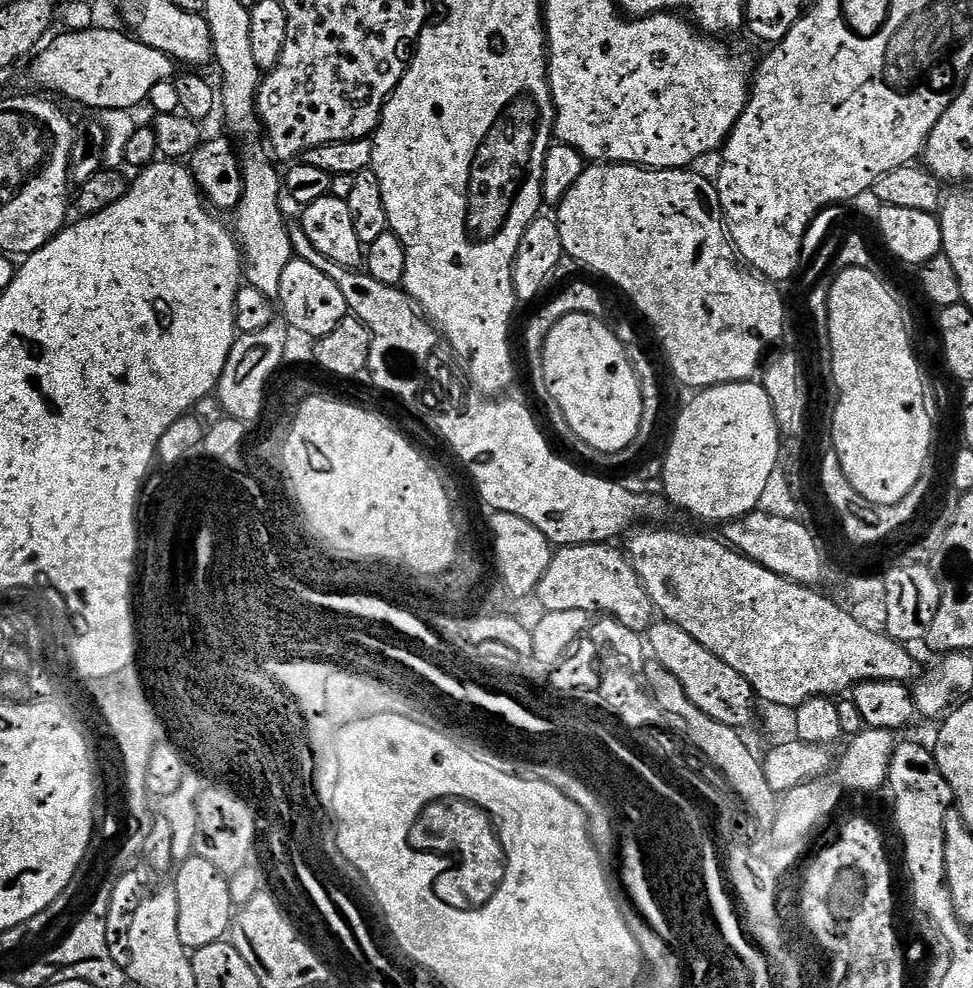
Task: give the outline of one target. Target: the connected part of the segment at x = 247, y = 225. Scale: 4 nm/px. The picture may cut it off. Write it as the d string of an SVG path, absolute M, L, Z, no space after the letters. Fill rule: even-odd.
M265 152L243 153L244 189L238 205L240 217L234 223L234 231L236 239L240 241L247 283L262 290L262 294L276 298L280 295L282 270L286 270L286 266L294 259L294 252L292 236L288 233L288 224L284 221L283 210L280 209L282 172L275 168L277 165L273 157Z

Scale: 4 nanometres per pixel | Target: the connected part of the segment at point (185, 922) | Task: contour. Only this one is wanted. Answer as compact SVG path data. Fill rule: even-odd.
M195 854L181 861L174 885L178 900L178 936L184 948L196 951L214 941L224 940L234 920L229 879L205 858Z

